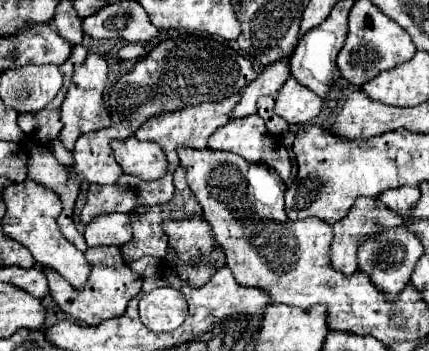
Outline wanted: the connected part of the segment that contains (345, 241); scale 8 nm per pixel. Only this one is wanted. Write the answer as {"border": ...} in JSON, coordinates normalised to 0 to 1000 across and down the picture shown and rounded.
{"border":[[[832,564],[828,581],[818,587],[818,598],[809,604],[809,615],[776,638],[776,667],[781,672],[776,672],[776,689],[772,689],[772,758],[786,775],[800,775],[804,786],[828,781],[832,775],[837,684],[846,684],[846,672],[860,672],[865,661],[916,650],[916,644],[935,644],[935,615],[911,604],[883,564]]]}

